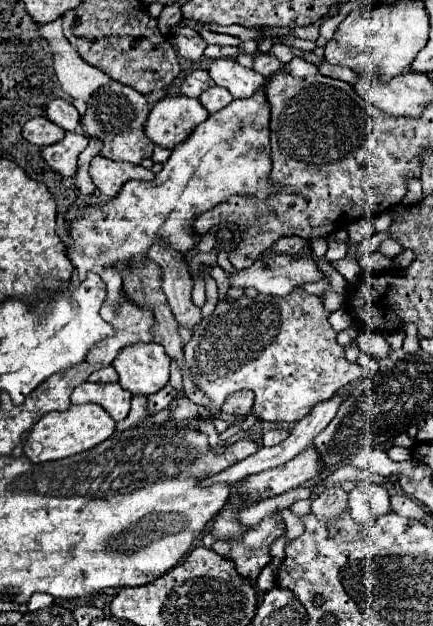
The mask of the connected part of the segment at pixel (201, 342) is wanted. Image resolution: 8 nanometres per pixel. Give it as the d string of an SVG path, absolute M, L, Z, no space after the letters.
M304 288L292 290L288 296L242 296L238 300L224 298L216 304L214 312L206 316L198 326L190 342L184 346L186 364L192 368L192 376L198 388L212 400L208 406L210 414L222 408L226 396L238 390L252 390L256 404L252 408L258 420L268 422L298 422L304 418L314 404L332 398L344 386L362 378L364 370L358 364L350 364L344 358L344 348L336 342L336 332L328 324L330 312L322 304L322 296L308 294Z

